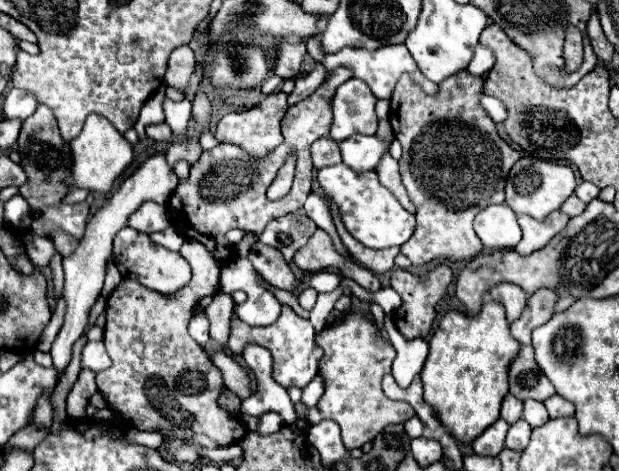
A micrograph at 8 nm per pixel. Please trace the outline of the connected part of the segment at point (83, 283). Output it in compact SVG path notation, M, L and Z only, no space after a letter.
M156 154L156 156L148 158L128 180L122 182L118 192L90 218L90 222L86 224L86 234L80 240L80 246L74 250L74 254L70 258L64 258L64 278L66 280L64 280L62 296L64 296L68 306L66 306L64 326L62 326L62 330L60 330L60 334L54 340L52 350L50 350L52 360L54 360L54 368L60 374L66 368L66 364L70 362L72 344L76 342L76 338L82 336L82 332L86 328L88 310L92 308L92 304L100 296L100 290L102 290L102 284L104 284L104 276L106 276L106 264L112 258L112 240L114 240L116 232L126 226L128 216L144 200L154 200L158 204L166 204L176 186L178 186L178 178L172 172L172 168L166 164L166 158L162 154Z

